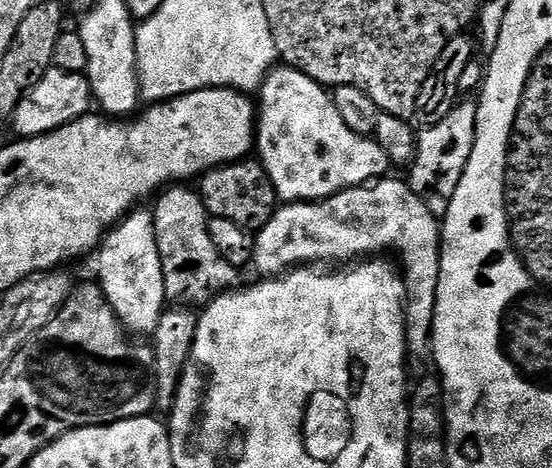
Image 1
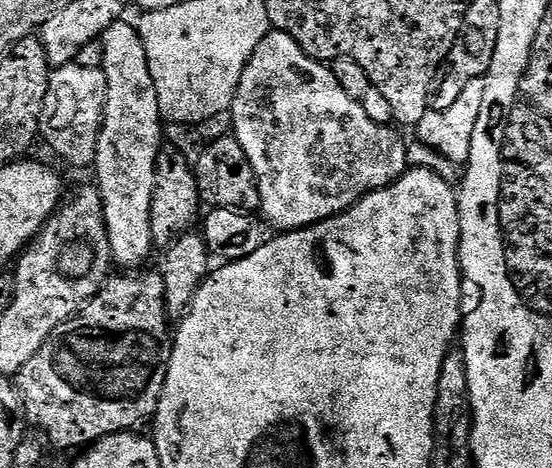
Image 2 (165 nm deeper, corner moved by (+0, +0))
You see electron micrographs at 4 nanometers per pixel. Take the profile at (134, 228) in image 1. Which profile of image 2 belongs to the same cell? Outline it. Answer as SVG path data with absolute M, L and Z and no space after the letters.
M124 18L117 20L99 39L106 102L104 126L96 143L94 184L100 190L104 207L104 225L113 265L120 270L140 270L147 265L144 263L148 255L154 252L150 202L156 185L156 159L162 150L162 121L139 27L126 21Z

